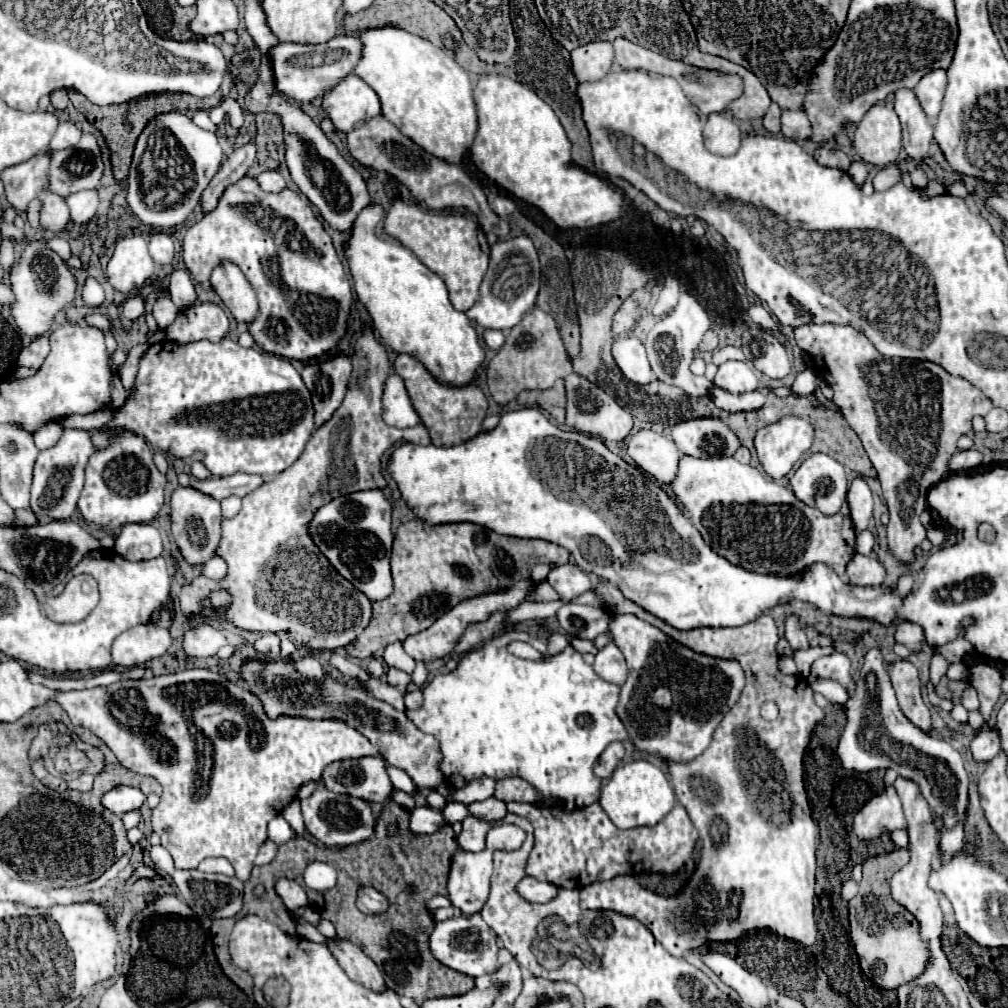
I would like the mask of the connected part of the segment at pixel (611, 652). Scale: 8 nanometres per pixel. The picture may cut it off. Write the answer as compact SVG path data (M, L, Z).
M607 643L597 655L595 655L595 663L593 669L605 677L605 681L613 681L617 685L625 683L627 677L627 667L625 667L625 659L621 655L621 651L617 649L615 643Z

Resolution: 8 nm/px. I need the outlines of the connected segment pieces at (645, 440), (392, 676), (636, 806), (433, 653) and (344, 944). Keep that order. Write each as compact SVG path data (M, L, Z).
M641 429L629 437L627 455L639 469L653 475L661 483L671 483L677 473L677 461L681 457L675 443L655 431Z
M391 667L391 669L387 671L387 683L405 693L405 691L407 691L407 685L409 685L409 675L403 673L403 671L399 671L399 669L393 669L393 667Z
M631 761L617 767L599 797L599 805L619 829L653 827L663 821L663 817L675 807L675 803L677 797L673 793L671 783L663 775L663 771L649 761Z
M523 579L519 581L517 585L513 585L509 591L503 591L503 593L491 593L491 595L479 595L475 599L469 599L469 601L461 601L461 605L455 605L453 609L449 609L445 615L441 615L429 629L413 635L413 637L407 637L403 641L403 647L407 654L409 654L415 661L425 661L425 663L431 663L435 659L441 659L445 655L449 655L453 651L453 645L455 641L459 639L459 635L465 631L465 627L471 623L471 621L485 621L485 617L489 617L489 613L497 611L497 609L515 609L519 603L525 601L529 589L531 589L533 581L529 579Z
M327 939L327 947L337 959L337 963L343 967L343 971L357 983L381 991L385 989L385 981L377 965L361 951L359 945L347 941L347 939Z

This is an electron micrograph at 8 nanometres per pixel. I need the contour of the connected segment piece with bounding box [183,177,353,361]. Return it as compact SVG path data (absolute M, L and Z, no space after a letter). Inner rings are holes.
M251 177L239 179L225 189L219 205L199 223L187 229L183 239L183 261L191 277L205 290L211 286L213 269L224 260L241 267L247 281L253 285L259 299L259 313L249 323L249 333L255 345L269 355L279 355L295 361L317 359L339 345L347 333L353 293L345 269L335 253L331 237L317 219L311 203L299 191L265 193Z

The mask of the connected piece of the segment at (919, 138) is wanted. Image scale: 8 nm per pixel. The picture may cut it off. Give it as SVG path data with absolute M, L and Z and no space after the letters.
M899 89L895 93L895 113L901 119L905 141L903 147L909 157L925 159L933 143L933 125L925 117L915 93L911 89Z

